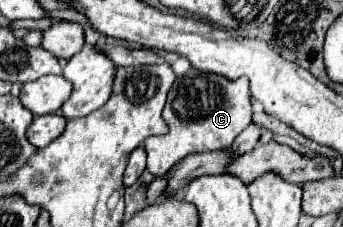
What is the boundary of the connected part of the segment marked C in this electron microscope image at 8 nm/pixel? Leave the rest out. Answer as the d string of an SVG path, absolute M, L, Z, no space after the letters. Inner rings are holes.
M189 68L187 74L173 82L163 108L163 120L167 122L169 132L165 136L151 136L143 142L147 152L147 170L153 176L165 176L183 156L229 148L233 140L251 124L251 116L247 78L231 82L223 76Z

